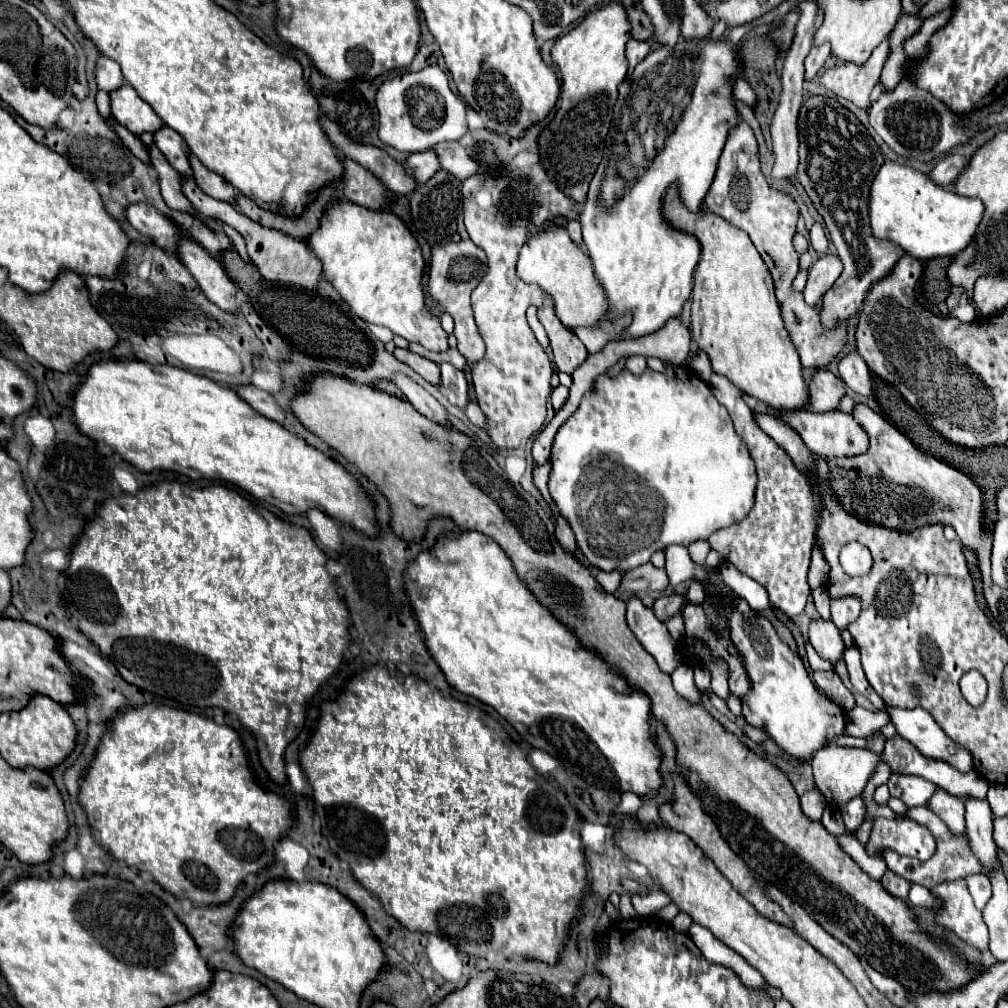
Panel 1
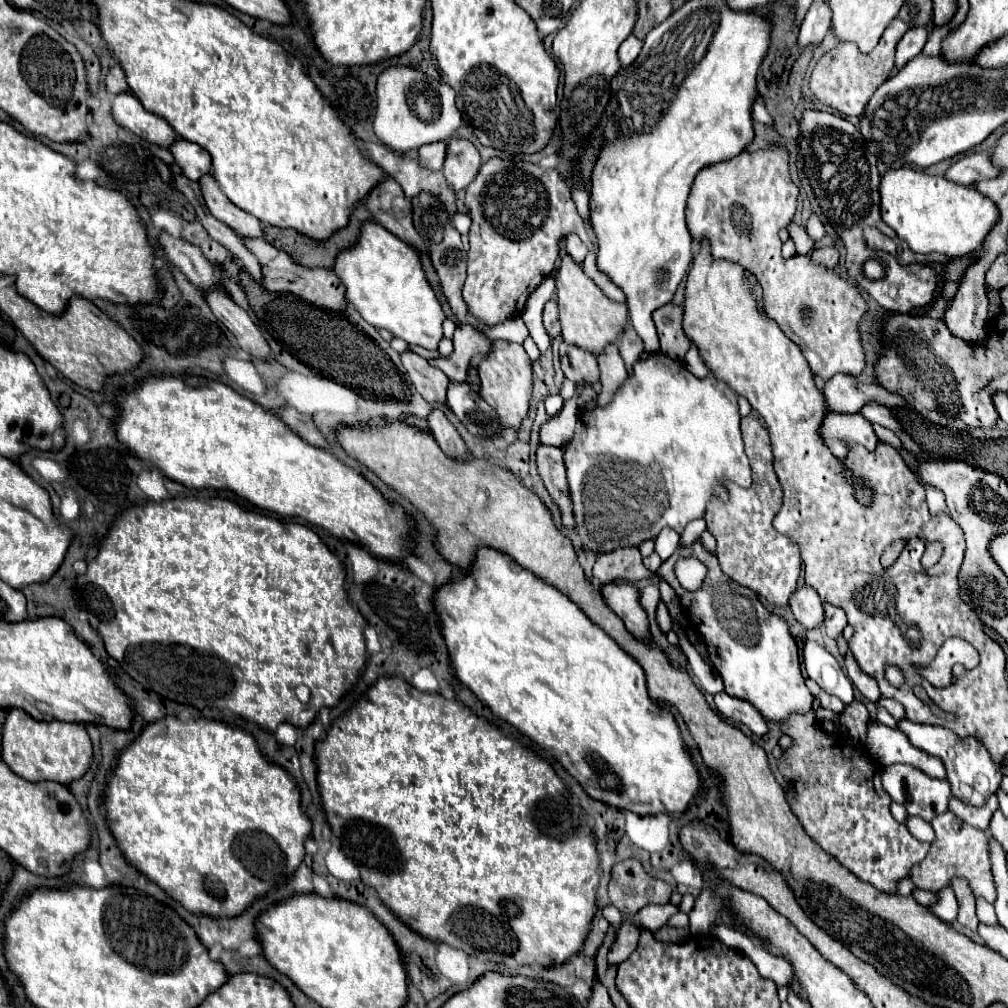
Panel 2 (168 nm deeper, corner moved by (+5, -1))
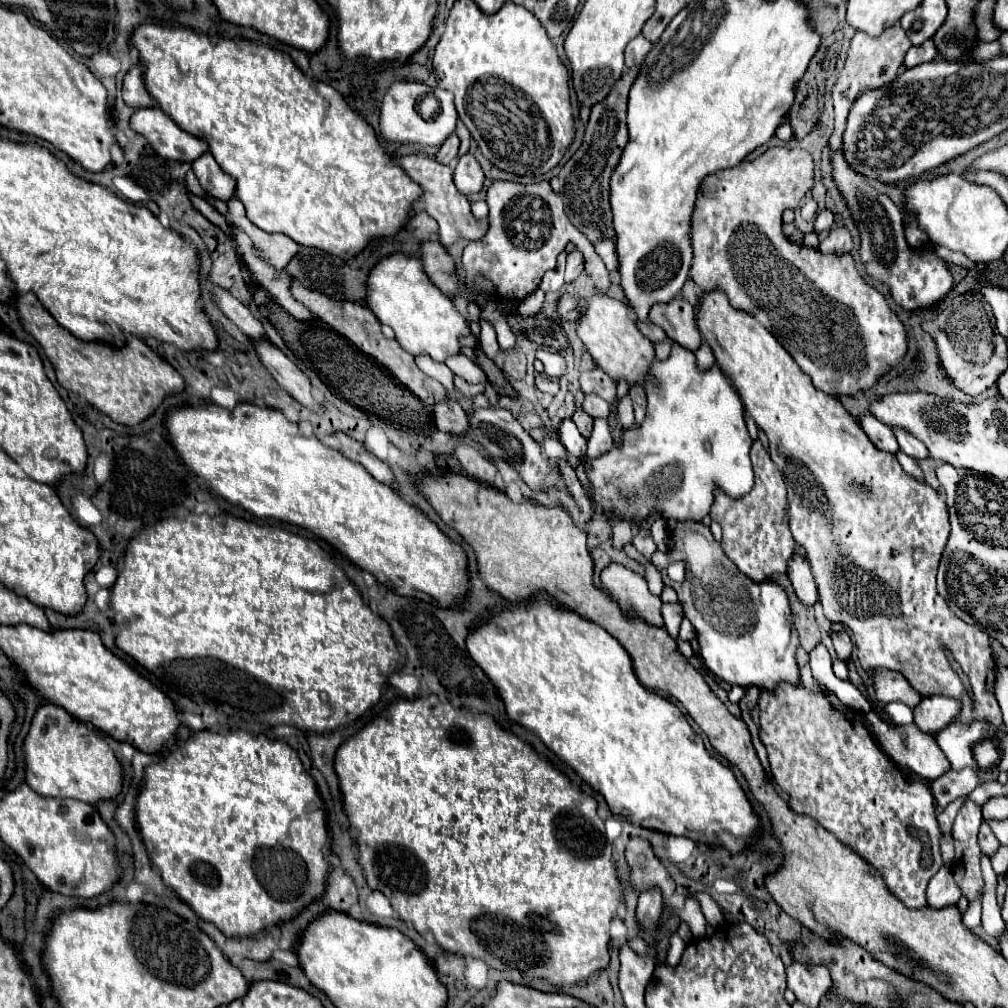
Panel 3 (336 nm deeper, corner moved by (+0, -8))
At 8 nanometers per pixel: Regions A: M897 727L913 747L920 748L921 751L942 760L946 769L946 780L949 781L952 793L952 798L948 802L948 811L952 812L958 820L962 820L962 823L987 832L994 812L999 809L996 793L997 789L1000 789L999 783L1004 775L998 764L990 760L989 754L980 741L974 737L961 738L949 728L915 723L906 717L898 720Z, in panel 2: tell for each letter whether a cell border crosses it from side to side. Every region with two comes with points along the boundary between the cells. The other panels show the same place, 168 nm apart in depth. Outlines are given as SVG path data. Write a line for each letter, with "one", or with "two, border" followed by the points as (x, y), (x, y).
A: two, border (995, 794), (993, 793), (980, 806), (968, 806), (957, 797), (952, 797)

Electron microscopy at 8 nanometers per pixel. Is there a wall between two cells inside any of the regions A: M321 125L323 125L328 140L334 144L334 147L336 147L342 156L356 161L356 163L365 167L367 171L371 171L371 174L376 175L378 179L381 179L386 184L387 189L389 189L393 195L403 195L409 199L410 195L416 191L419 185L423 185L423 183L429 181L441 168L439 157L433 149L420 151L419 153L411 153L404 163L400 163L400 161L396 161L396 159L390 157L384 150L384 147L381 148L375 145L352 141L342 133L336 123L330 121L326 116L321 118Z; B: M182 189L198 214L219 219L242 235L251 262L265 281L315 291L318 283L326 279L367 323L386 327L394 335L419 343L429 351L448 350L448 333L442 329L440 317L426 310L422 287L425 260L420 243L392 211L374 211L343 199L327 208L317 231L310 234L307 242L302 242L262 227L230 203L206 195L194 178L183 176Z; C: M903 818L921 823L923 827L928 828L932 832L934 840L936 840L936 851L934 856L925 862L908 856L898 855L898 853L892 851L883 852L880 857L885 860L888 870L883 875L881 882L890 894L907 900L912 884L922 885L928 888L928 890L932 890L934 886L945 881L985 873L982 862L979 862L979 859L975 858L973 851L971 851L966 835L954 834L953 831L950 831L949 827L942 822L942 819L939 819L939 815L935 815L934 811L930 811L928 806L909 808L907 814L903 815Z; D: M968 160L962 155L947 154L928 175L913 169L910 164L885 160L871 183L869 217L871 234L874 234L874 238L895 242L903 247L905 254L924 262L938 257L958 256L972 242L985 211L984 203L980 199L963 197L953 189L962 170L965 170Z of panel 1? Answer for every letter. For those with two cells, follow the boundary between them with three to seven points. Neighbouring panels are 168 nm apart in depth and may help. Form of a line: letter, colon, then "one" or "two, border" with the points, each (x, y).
A: two, border (403, 163), (404, 169), (419, 184)
B: two, border (307, 242), (308, 248), (317, 256), (321, 263), (322, 276), (324, 278)
C: two, border (888, 870), (901, 876), (913, 883)
D: two, border (929, 174), (939, 184), (952, 189)

